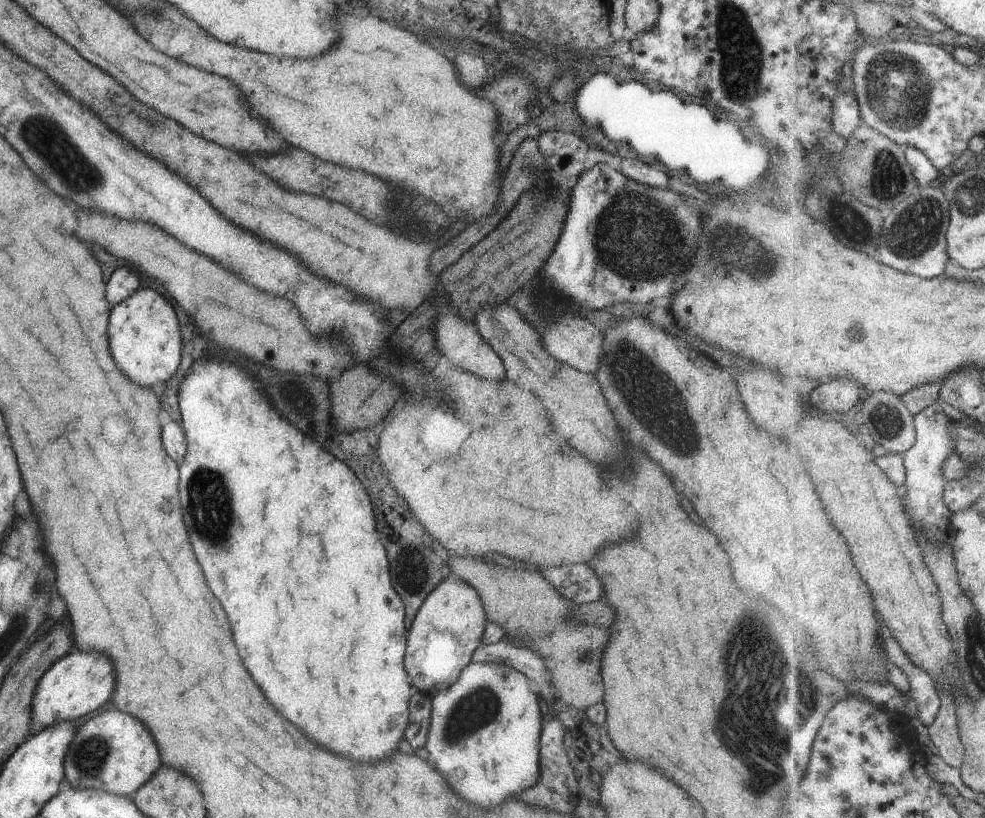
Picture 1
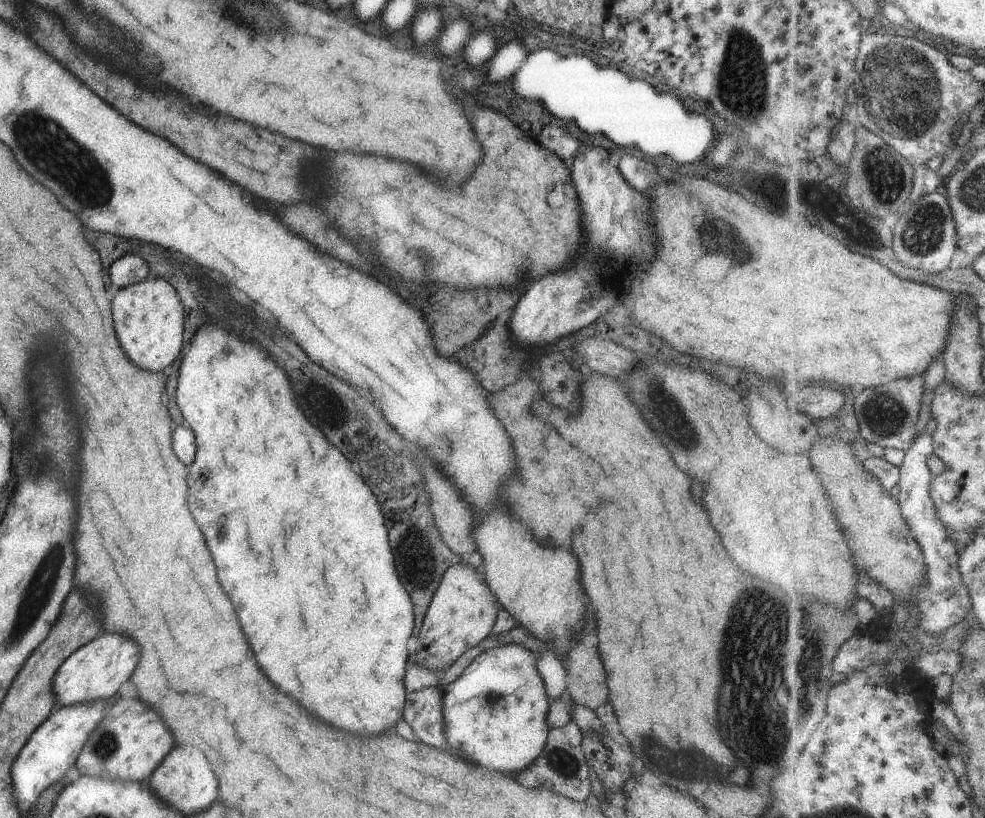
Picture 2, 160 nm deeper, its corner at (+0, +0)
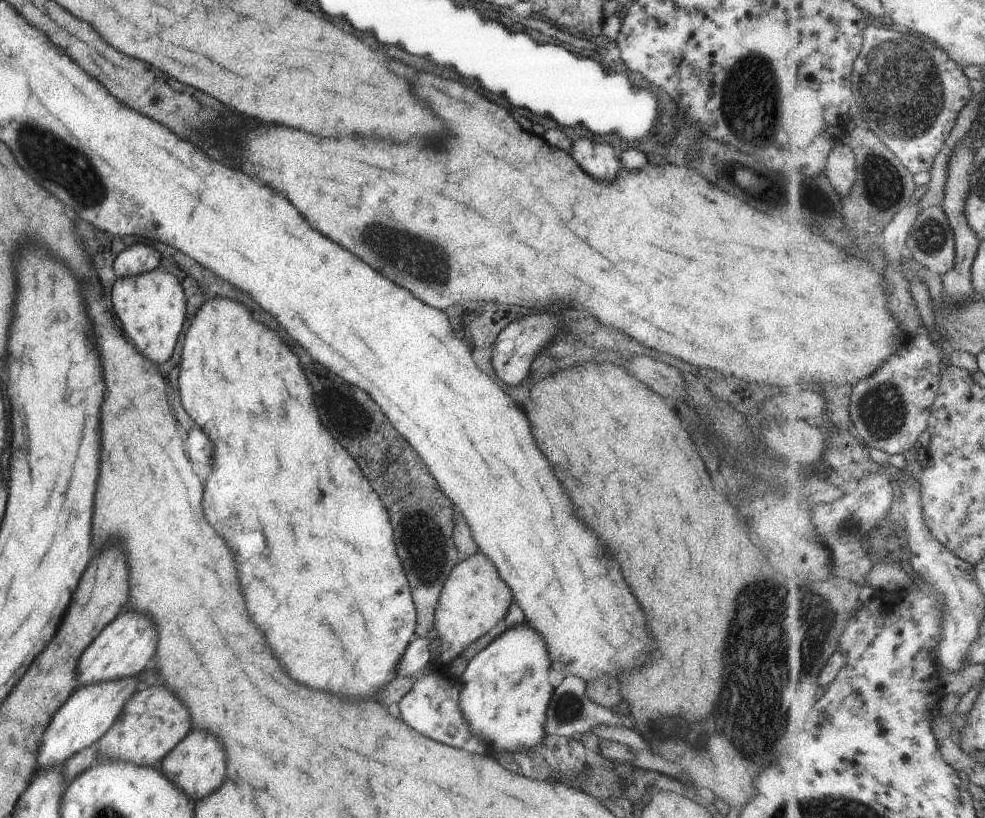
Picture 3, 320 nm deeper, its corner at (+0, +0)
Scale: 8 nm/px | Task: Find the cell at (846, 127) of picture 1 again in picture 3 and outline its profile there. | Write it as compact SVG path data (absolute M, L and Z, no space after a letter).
M843 139L832 150L824 172L831 186L841 196L841 200L849 196L855 184L855 172L855 153L849 145L844 144Z

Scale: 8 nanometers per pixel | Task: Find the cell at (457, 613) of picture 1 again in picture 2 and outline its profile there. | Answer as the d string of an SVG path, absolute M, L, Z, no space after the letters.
M472 565L449 566L424 612L418 636L419 644L415 650L416 663L430 671L446 669L460 654L485 638L497 614L497 608L489 600L489 594L493 596L485 582L479 580Z

